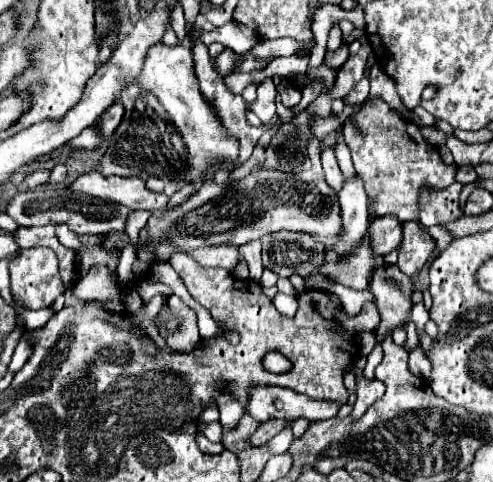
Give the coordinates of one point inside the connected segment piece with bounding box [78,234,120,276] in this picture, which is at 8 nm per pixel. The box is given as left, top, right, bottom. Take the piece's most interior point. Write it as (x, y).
(94, 255)

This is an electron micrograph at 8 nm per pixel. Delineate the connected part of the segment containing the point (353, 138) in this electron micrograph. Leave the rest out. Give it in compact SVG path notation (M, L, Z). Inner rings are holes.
M368 98L356 112L352 112L346 118L344 140L352 152L356 172L364 178L368 200L376 202L376 206L370 208L370 212L374 212L376 216L394 214L400 218L400 222L416 220L420 216L420 192L422 190L444 190L455 182L458 166L456 164L446 165L440 158L438 150L420 150L418 144L410 138L410 134L406 130L406 122L382 98Z

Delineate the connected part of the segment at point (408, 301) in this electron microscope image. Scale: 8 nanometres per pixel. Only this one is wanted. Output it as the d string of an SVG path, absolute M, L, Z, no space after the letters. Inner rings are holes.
M386 264L384 268L382 266L376 266L372 270L372 276L370 276L370 292L374 296L374 304L376 308L380 310L382 314L382 328L376 330L376 346L374 350L368 354L368 364L364 368L364 376L366 378L372 378L374 376L374 368L380 364L382 360L382 342L386 336L390 336L398 326L406 326L408 320L410 320L410 312L412 312L412 292L414 292L414 284L412 280L396 266L396 264Z

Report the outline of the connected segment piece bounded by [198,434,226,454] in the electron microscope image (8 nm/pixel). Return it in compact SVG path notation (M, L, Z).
M198 434L198 446L200 446L200 450L202 450L204 454L220 454L220 452L226 450L224 444L214 444L214 442L210 442L204 434Z

